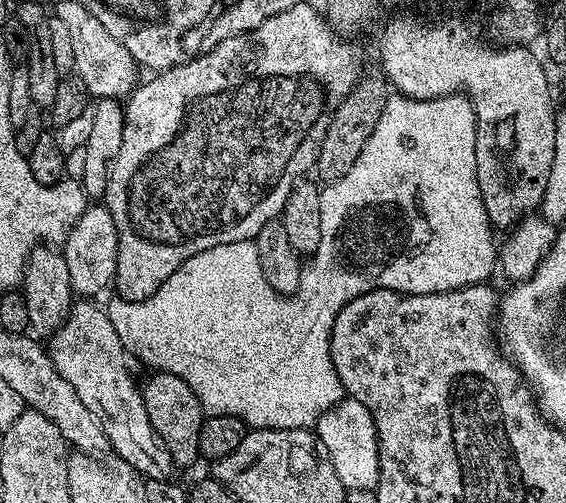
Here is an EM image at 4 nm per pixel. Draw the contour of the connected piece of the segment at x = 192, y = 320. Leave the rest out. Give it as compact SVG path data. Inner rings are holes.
M450 93L450 94L449 94L449 96L447 96L447 97L438 97L438 98L437 98L437 99L429 99L429 100L428 100L428 101L418 101L418 100L417 100L417 99L413 99L413 98L412 98L412 97L405 97L405 96L402 96L402 95L391 95L391 96L388 96L388 98L387 98L387 102L386 102L386 103L385 103L385 111L381 111L381 119L377 119L377 127L373 127L373 135L369 135L369 139L368 139L368 140L367 140L367 142L366 142L366 143L365 143L365 147L361 147L361 155L357 155L357 163L353 163L353 167L349 167L349 171L345 171L345 175L341 175L341 176L340 176L340 177L339 177L339 178L337 178L337 180L335 180L335 181L332 181L332 182L330 182L330 183L327 183L327 184L324 184L324 185L323 185L323 186L322 186L322 189L321 189L321 195L320 195L320 203L321 203L321 241L320 241L320 243L319 243L319 244L318 244L318 245L317 245L317 249L316 249L316 251L315 251L315 253L312 253L312 254L311 254L311 255L310 255L310 257L309 257L309 260L308 260L308 261L307 261L307 262L306 262L306 264L304 264L304 265L303 265L303 266L302 266L302 273L301 273L301 275L300 275L300 287L299 287L299 289L298 289L298 290L296 290L296 292L295 292L295 293L294 293L294 294L292 294L292 295L291 295L291 296L283 296L283 295L282 295L282 294L280 294L280 293L276 293L276 292L275 292L275 291L274 291L274 290L272 290L272 289L271 289L271 287L270 287L270 285L269 285L269 283L267 283L267 282L266 282L266 279L265 279L265 278L264 278L264 277L263 277L263 276L260 276L260 271L259 271L259 265L258 265L258 247L257 247L257 245L256 245L256 242L255 242L255 241L254 241L254 240L249 240L249 241L238 241L238 242L237 242L237 243L220 243L220 245L218 245L218 246L217 246L217 247L209 247L209 248L208 248L208 249L206 249L206 250L205 250L205 251L201 251L201 252L200 252L200 253L198 253L198 254L197 254L197 255L193 255L193 259L189 259L189 260L188 260L188 261L186 261L186 262L185 262L185 263L181 263L181 267L177 267L177 271L173 271L173 275L169 275L169 279L165 279L165 283L161 283L161 287L157 287L157 291L156 291L156 292L155 292L155 293L154 293L154 294L153 294L153 295L149 295L149 299L145 299L145 300L144 300L144 301L124 301L124 300L122 300L122 299L114 299L114 300L115 300L115 301L111 301L111 302L109 302L109 303L107 303L107 302L106 302L106 305L105 305L105 308L106 308L106 310L107 310L107 314L108 314L108 315L109 315L109 323L113 323L113 331L117 331L117 339L121 339L121 343L122 343L122 344L123 344L123 348L124 348L124 349L126 349L126 350L127 350L127 352L128 352L128 354L130 354L130 356L131 356L131 357L132 357L132 358L135 358L135 357L140 357L140 359L141 359L141 360L143 360L143 361L144 361L144 363L145 363L145 364L147 364L147 365L148 365L148 367L149 367L149 368L148 368L148 370L151 370L151 371L158 371L158 372L161 372L161 373L168 373L168 374L169 374L169 375L177 375L177 379L185 379L185 383L189 383L189 387L190 387L190 388L191 388L191 389L192 389L192 391L194 391L194 392L195 392L195 394L196 394L196 395L197 395L197 399L198 399L198 400L199 400L199 402L200 402L200 403L202 403L202 404L203 404L203 407L204 407L204 410L206 410L206 412L207 412L207 413L208 413L208 414L211 414L211 415L214 415L214 416L235 416L235 417L236 417L236 418L237 418L237 419L239 419L239 420L241 420L241 421L243 421L243 422L244 422L244 424L245 424L245 425L246 425L246 426L247 426L247 427L250 427L250 428L251 428L251 429L306 429L306 430L310 430L310 429L311 429L311 428L312 428L312 426L314 426L314 425L315 425L315 424L316 424L316 422L318 422L318 420L319 420L319 418L320 418L320 417L322 417L322 416L323 416L323 414L325 414L325 413L327 413L327 412L329 412L329 410L330 410L330 409L333 409L333 408L335 408L335 406L336 406L336 405L338 405L338 404L339 404L339 402L340 402L340 401L342 401L342 400L344 400L344 397L345 397L345 394L344 394L344 392L343 392L343 384L342 384L342 383L341 383L341 379L340 379L340 378L339 378L339 376L338 376L338 375L337 375L337 371L336 371L336 370L335 370L335 368L334 368L334 367L333 367L333 359L332 359L332 358L331 358L331 332L332 332L332 331L333 331L333 323L334 323L334 322L335 322L335 314L337 314L337 313L339 313L339 312L341 312L341 311L342 311L342 310L343 310L343 308L345 308L345 306L347 306L347 305L348 305L348 303L350 303L350 301L352 301L352 300L353 300L353 299L357 299L357 298L358 298L358 297L360 297L360 296L361 296L361 295L365 295L365 294L366 294L366 293L368 293L368 292L369 292L369 291L377 291L377 290L378 290L378 289L392 289L392 291L393 291L393 292L395 292L395 293L408 293L408 294L409 294L409 295L433 295L433 294L434 294L434 293L448 293L448 292L449 292L449 291L453 291L453 290L454 290L454 289L459 289L459 288L460 288L460 287L462 287L462 285L477 285L477 284L480 284L480 283L483 283L483 282L486 282L486 281L487 281L487 280L488 280L488 278L487 278L487 276L489 276L489 275L490 275L490 273L491 273L491 272L493 272L493 271L494 271L494 272L496 272L496 269L497 269L497 237L496 237L496 241L495 241L495 237L494 237L494 235L495 235L495 236L496 236L496 234L495 234L495 233L494 233L494 232L493 232L493 226L492 226L492 224L491 224L491 220L490 220L490 219L489 219L489 218L487 218L487 212L486 212L486 211L485 211L485 203L484 203L484 202L483 202L483 196L482 196L482 195L481 195L481 187L480 187L480 186L479 186L479 184L478 184L478 183L477 183L477 171L478 171L478 170L479 170L479 169L480 169L480 167L479 167L479 153L478 153L478 152L477 152L477 151L476 151L476 149L475 149L475 108L474 108L474 107L472 107L472 106L471 106L471 101L470 101L470 100L469 100L469 99L468 99L468 97L467 97L467 96L465 96L465 95L464 95L464 94L462 94L462 93Z

